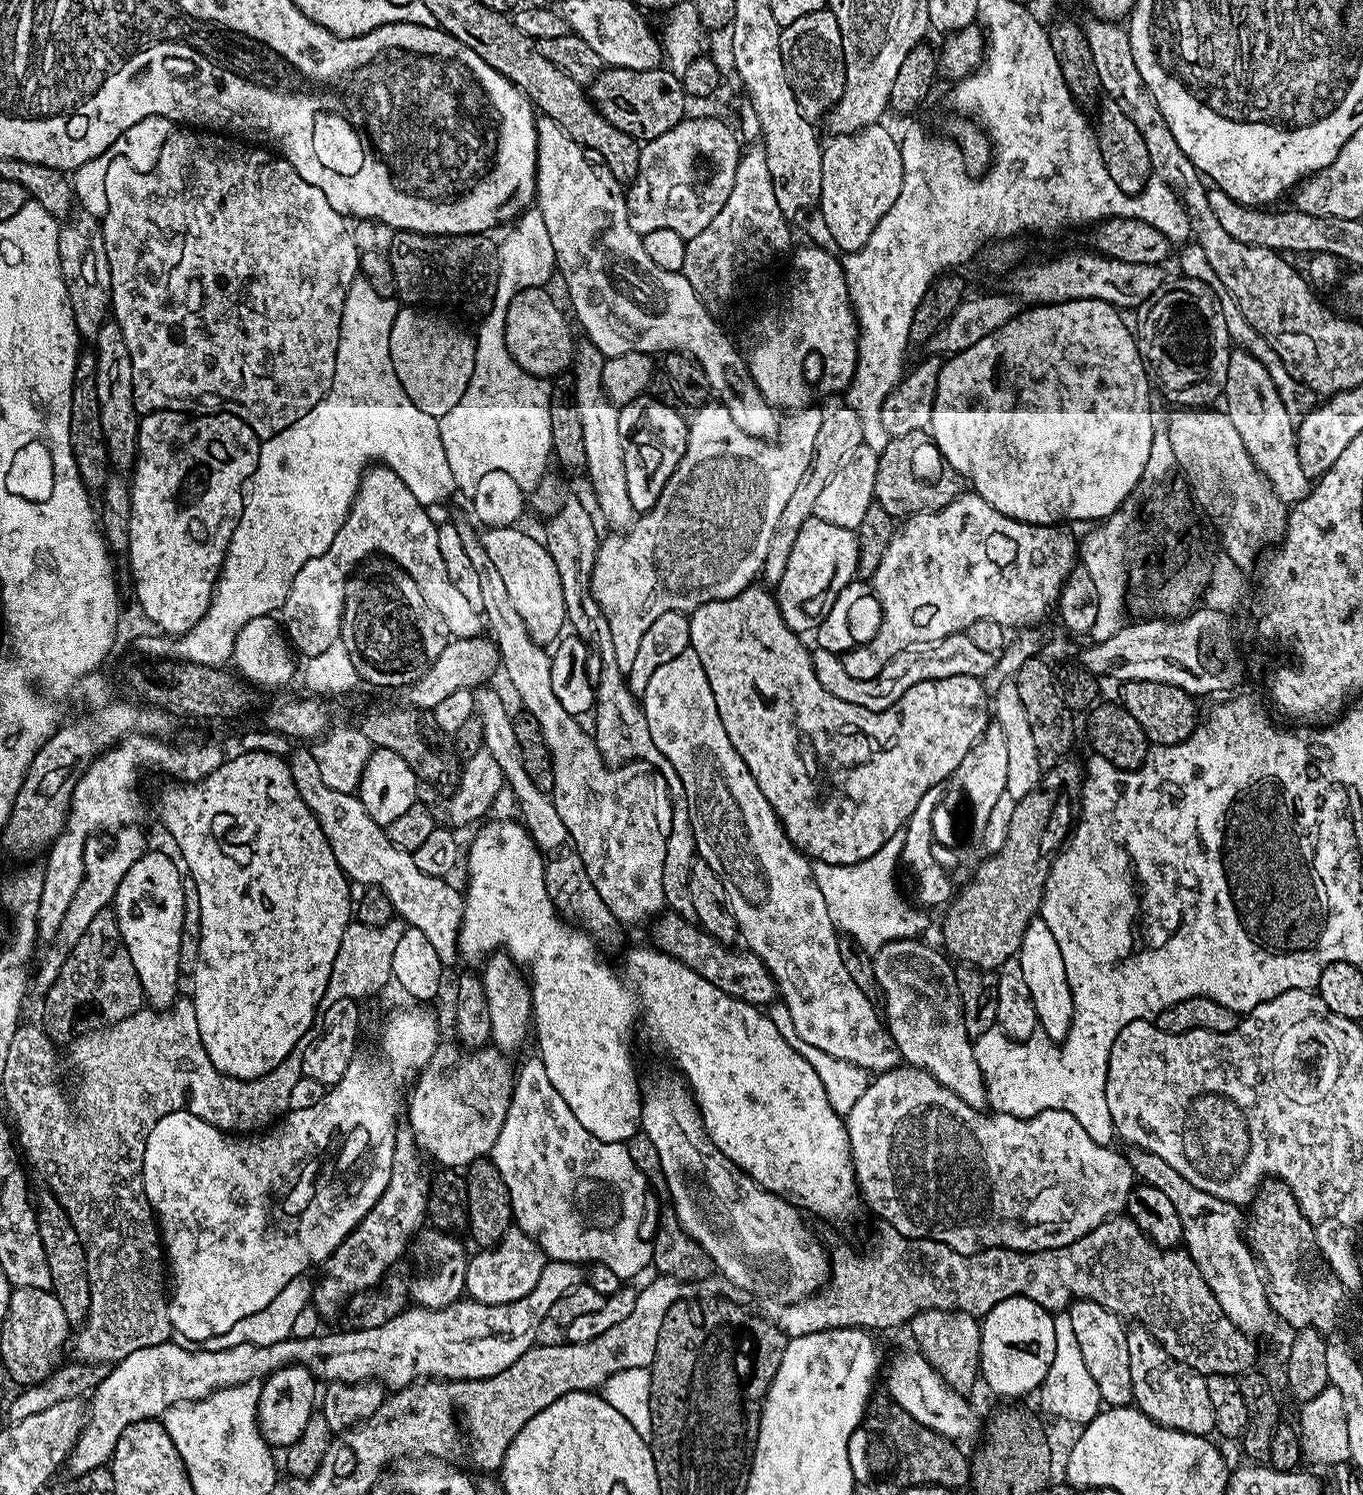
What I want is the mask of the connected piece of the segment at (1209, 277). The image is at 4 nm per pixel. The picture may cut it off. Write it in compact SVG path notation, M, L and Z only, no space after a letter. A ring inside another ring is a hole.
M1188 242L1180 252L1180 258L1178 260L1180 268L1183 273L1181 275L1185 279L1200 280L1202 281L1218 298L1219 305L1222 309L1222 316L1225 319L1226 330L1229 339L1243 351L1248 351L1251 356L1258 358L1260 362L1266 367L1266 370L1270 373L1270 378L1274 380L1275 388L1278 390L1279 397L1282 398L1282 404L1284 405L1286 412L1293 420L1303 419L1303 416L1308 412L1311 412L1313 408L1317 407L1318 394L1312 390L1301 380L1294 379L1289 374L1288 369L1285 367L1278 354L1275 354L1273 348L1268 342L1248 322L1246 322L1245 315L1242 314L1238 308L1238 304L1234 300L1234 296L1226 289L1218 279L1218 274L1214 273L1214 270L1210 267L1210 262L1206 259L1206 254L1203 253L1202 246L1198 246L1195 242Z

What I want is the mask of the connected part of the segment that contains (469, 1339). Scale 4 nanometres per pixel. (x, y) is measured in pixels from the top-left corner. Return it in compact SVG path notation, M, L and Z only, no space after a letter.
M548 1260L542 1270L542 1278L538 1278L538 1286L534 1286L534 1290L530 1290L530 1294L526 1294L526 1298L518 1298L518 1302L506 1302L505 1304L483 1304L471 1298L461 1298L455 1304L451 1304L446 1308L421 1308L419 1306L412 1306L392 1320L386 1322L385 1325L378 1326L376 1329L362 1329L347 1330L348 1332L332 1332L329 1336L325 1334L317 1334L314 1336L306 1336L303 1338L277 1338L273 1339L266 1345L244 1344L234 1346L232 1349L218 1350L217 1352L206 1352L197 1350L197 1352L187 1352L183 1348L183 1343L175 1344L169 1342L166 1344L159 1344L158 1346L146 1346L142 1350L134 1350L134 1354L130 1354L125 1360L113 1363L111 1365L109 1374L103 1382L95 1388L91 1393L90 1411L87 1413L87 1420L84 1424L84 1429L81 1430L80 1436L77 1438L72 1452L69 1454L66 1461L66 1468L72 1476L81 1476L95 1468L103 1468L109 1463L114 1454L114 1450L118 1446L118 1438L122 1438L122 1430L126 1430L126 1426L130 1426L134 1422L142 1422L143 1420L154 1420L163 1417L164 1411L167 1408L173 1408L175 1404L183 1404L193 1400L204 1400L211 1392L218 1391L219 1388L233 1388L239 1384L251 1384L253 1382L263 1381L265 1378L277 1372L279 1368L286 1368L289 1365L300 1365L306 1370L310 1370L312 1375L320 1382L339 1382L341 1384L363 1384L365 1381L377 1381L384 1385L388 1390L399 1390L408 1387L409 1384L423 1382L429 1378L433 1380L481 1380L482 1378L490 1378L502 1374L502 1370L506 1370L510 1366L514 1366L514 1362L518 1362L518 1358L522 1358L522 1354L526 1354L526 1350L530 1350L537 1343L538 1337L536 1335L540 1332L540 1323L545 1323L548 1320L550 1310L554 1306L554 1302L558 1302L558 1298L562 1298L567 1294L571 1288L576 1288L582 1283L585 1283L586 1276L584 1276L583 1267L574 1262L566 1262L565 1260Z

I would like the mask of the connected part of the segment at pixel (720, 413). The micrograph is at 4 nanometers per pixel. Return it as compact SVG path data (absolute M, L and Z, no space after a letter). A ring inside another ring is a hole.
M719 402L706 405L693 420L690 420L686 450L680 455L680 461L676 463L674 474L670 474L663 481L658 494L658 502L654 502L654 506L649 512L639 513L636 519L632 521L631 528L627 529L623 534L612 534L616 536L608 537L605 535L600 541L597 561L594 562L593 597L597 600L602 614L606 616L606 620L610 624L611 637L614 638L615 657L618 658L618 666L621 667L625 674L630 670L630 666L634 666L634 654L638 654L638 645L642 642L642 634L646 634L648 627L661 614L666 614L667 612L686 612L691 614L695 608L702 606L706 602L734 598L739 592L750 587L755 581L752 580L755 576L757 579L763 573L764 559L770 550L770 538L774 538L774 526L778 526L778 518L782 514L787 500L794 495L794 489L798 487L798 482L802 482L802 478L808 473L808 467L814 454L814 442L818 438L818 430L822 430L824 414L825 409L823 407L815 408L815 406L809 407L807 410L793 411L789 415L792 417L785 424L783 421L782 427L779 429L780 444L772 444L773 442L768 440L759 440L750 434L746 434L746 430L739 428L734 422L734 418L730 418L730 410Z

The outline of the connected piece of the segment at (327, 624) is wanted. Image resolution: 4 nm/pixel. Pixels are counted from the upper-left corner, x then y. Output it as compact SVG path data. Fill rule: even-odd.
M372 466L361 476L346 522L338 534L334 534L330 550L318 558L310 558L310 562L294 574L294 582L284 599L282 627L291 647L301 657L322 654L331 643L341 639L346 586L360 565L375 556L395 564L418 582L422 598L442 614L442 622L446 622L453 637L479 637L485 631L486 624L477 605L466 602L462 590L458 590L446 574L446 562L442 562L438 550L438 524L428 517L428 512L394 470Z

